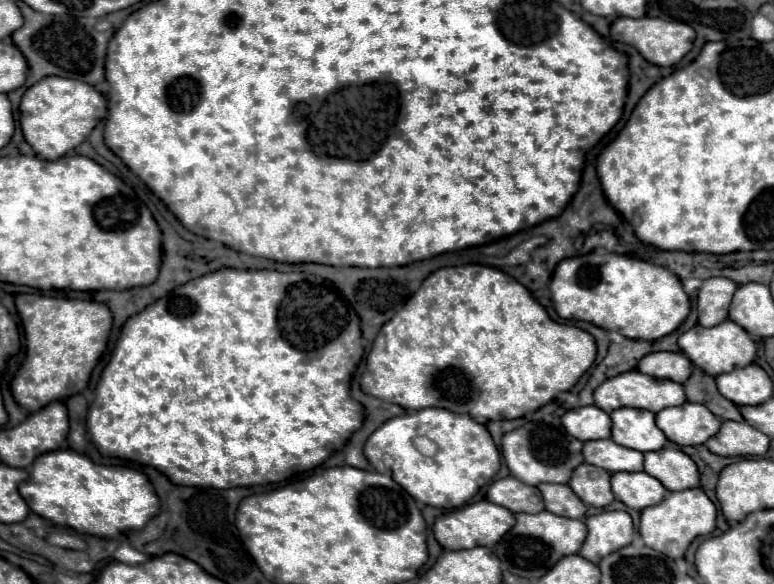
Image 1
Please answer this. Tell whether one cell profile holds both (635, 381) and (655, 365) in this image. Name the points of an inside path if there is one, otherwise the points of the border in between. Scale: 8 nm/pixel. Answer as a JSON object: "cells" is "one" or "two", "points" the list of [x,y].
{"cells":"two","points":[[636,369],[639,370],[639,372],[643,372],[643,374],[654,376],[656,379],[674,380],[675,382],[678,382],[679,384],[683,385]]}

